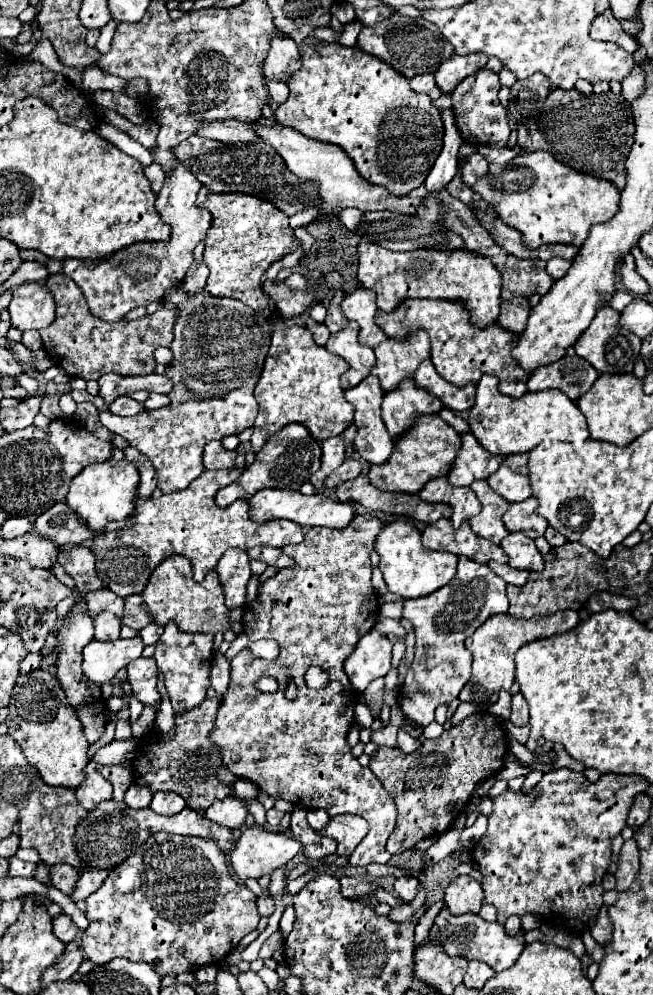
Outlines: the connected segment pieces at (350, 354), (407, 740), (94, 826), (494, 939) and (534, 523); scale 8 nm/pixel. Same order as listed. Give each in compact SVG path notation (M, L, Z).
M347 322L341 332L331 334L331 338L329 338L327 346L325 346L331 354L343 358L351 366L341 376L341 384L343 384L345 390L353 388L361 380L365 380L369 376L371 368L375 366L373 350L357 342L357 332L359 332L359 326L355 326L353 322Z
M399 730L399 738L397 738L397 746L405 752L405 754L413 754L419 746L421 746L421 740L409 736L405 730Z
M115 800L101 802L95 810L91 810L87 814L87 818L83 820L83 824L79 824L79 828L75 832L75 848L79 852L79 858L85 860L91 868L97 868L97 866L99 868L119 866L153 832L161 832L161 830L175 832L175 834L201 836L201 838L215 838L217 844L219 844L219 848L223 848L223 852L229 852L233 848L233 834L227 828L213 824L205 816L193 812L191 808L185 808L183 812L179 812L175 816L159 816L151 808L131 810L131 808L125 806L125 802L115 802Z
M447 908L437 916L437 920L435 920L435 924L429 932L429 940L435 940L443 948L447 948L447 952L451 956L467 956L469 960L483 960L495 972L511 968L515 964L515 960L519 958L519 954L523 952L523 948L525 948L523 930L515 936L507 936L505 928L497 922L487 922L477 914L453 916L451 912L447 912Z
M527 498L519 504L509 504L509 510L503 514L505 528L509 532L523 532L529 538L539 538L547 530L547 520L537 514L537 498Z

